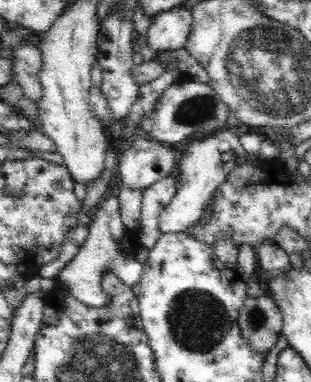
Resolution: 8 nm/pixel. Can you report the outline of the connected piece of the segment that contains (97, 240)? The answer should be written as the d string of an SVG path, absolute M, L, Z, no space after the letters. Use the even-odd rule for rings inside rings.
M104 197L99 205L92 209L90 216L94 219L90 232L85 242L78 249L77 254L68 265L57 275L57 282L66 287L66 290L77 301L91 308L101 307L107 300L108 295L103 291L101 281L105 273L112 273L127 287L138 283L141 277L142 265L135 258L129 256L129 250L121 244L126 236L125 228L119 218L117 210L117 198ZM96 214L96 216L95 216Z

